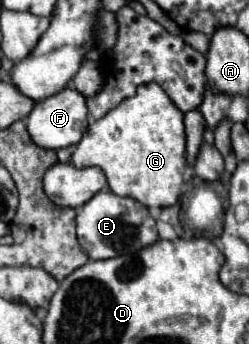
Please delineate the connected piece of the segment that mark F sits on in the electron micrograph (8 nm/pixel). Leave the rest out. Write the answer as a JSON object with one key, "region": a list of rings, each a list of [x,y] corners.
{"region":[[[65,88],[59,94],[53,94],[37,102],[31,114],[27,116],[27,132],[31,134],[31,140],[37,146],[51,148],[51,150],[77,144],[83,138],[85,130],[87,130],[87,104],[85,104],[85,98],[73,88]]]}

